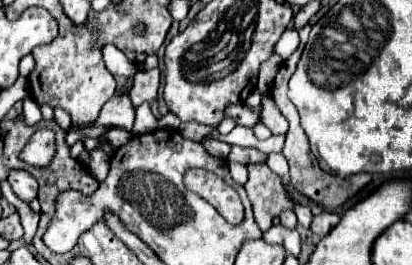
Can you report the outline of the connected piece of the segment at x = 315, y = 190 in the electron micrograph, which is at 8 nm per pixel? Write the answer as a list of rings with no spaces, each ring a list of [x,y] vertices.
[[[309,24],[299,30],[301,44],[299,44],[299,48],[297,48],[287,60],[281,62],[279,72],[277,72],[277,76],[275,76],[275,82],[273,82],[273,86],[271,86],[271,96],[273,96],[275,104],[279,106],[279,110],[283,112],[283,116],[289,120],[289,132],[287,132],[287,140],[285,140],[283,154],[285,154],[285,158],[287,158],[287,162],[289,162],[289,172],[291,172],[291,182],[289,182],[289,184],[291,184],[291,188],[303,192],[305,196],[309,196],[311,200],[323,204],[325,208],[337,208],[337,206],[345,204],[347,198],[355,196],[365,184],[369,184],[369,182],[371,182],[371,174],[353,174],[351,178],[339,178],[339,176],[335,176],[335,174],[323,172],[323,170],[319,168],[319,164],[317,164],[317,160],[315,160],[315,156],[313,156],[313,152],[311,152],[311,146],[309,146],[309,142],[307,142],[307,136],[305,136],[305,132],[303,132],[303,128],[301,128],[301,124],[299,124],[299,114],[297,114],[293,102],[287,98],[287,80],[291,78],[291,74],[293,74],[293,70],[295,70],[295,66],[297,66],[297,60],[299,60],[303,48],[305,48],[309,30],[311,30]]]

